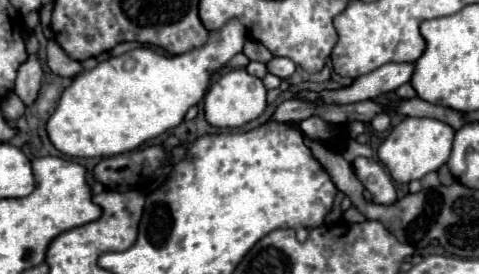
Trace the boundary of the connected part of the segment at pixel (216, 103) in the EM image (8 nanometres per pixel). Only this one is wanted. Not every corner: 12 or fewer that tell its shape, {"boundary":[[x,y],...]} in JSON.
{"boundary":[[227,70],[205,94],[215,128],[239,128],[267,108],[263,82]]}

